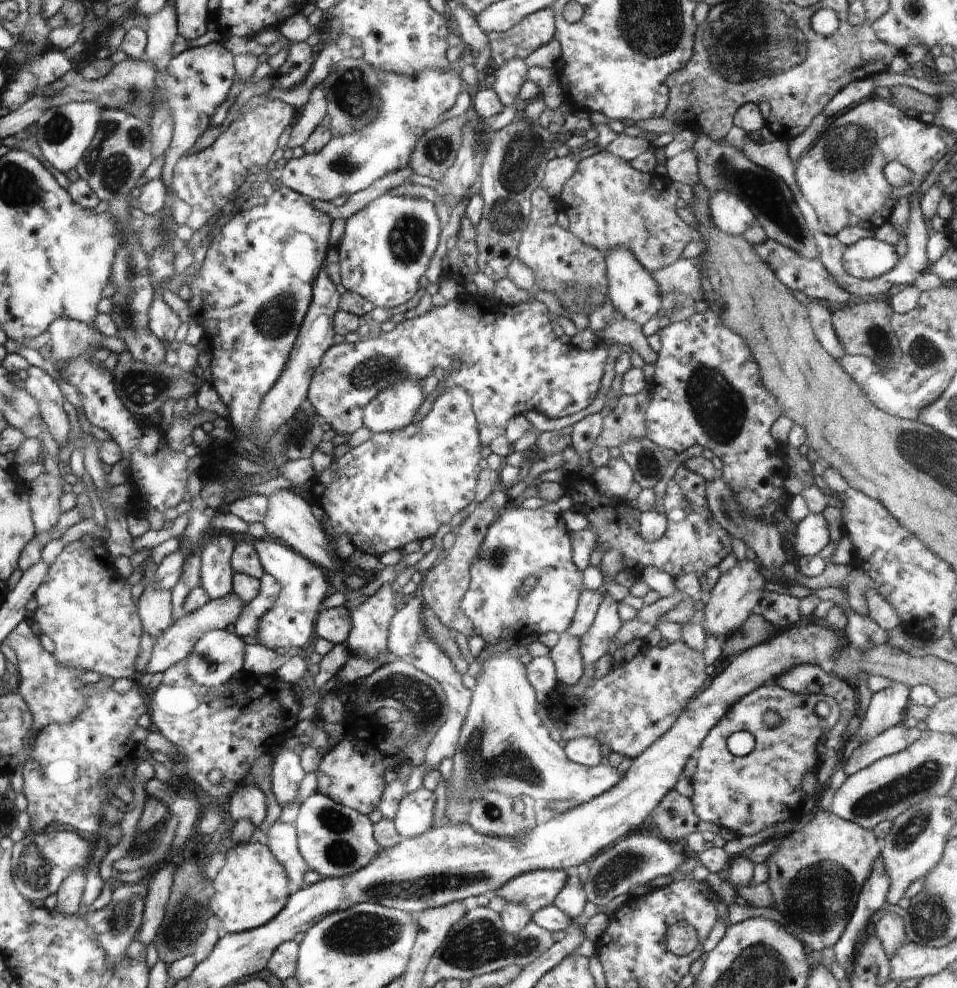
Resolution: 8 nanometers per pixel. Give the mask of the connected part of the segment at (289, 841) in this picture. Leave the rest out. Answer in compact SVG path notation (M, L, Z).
M278 820L270 826L266 836L268 836L266 846L286 871L290 894L312 885L304 883L304 874L311 868L299 853L293 823L282 823Z

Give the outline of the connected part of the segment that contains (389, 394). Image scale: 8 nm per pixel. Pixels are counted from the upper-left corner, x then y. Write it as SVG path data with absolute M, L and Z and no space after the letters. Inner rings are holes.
M406 379L405 381L400 381L397 385L385 389L363 408L363 425L372 434L378 434L395 433L396 431L402 430L405 426L412 424L414 414L416 414L420 405L426 399L424 398L422 385L423 383L419 381Z

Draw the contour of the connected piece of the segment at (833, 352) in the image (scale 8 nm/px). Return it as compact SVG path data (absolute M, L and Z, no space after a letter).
M807 302L804 306L808 311L809 322L814 334L824 347L824 350L835 359L843 357L846 352L843 344L836 336L832 322L830 322L832 314L824 306L818 306L818 304L809 304Z

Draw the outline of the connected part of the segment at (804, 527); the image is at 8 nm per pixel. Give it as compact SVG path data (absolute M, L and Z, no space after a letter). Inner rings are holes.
M809 513L797 524L794 550L800 557L817 555L830 542L828 522L822 514Z

